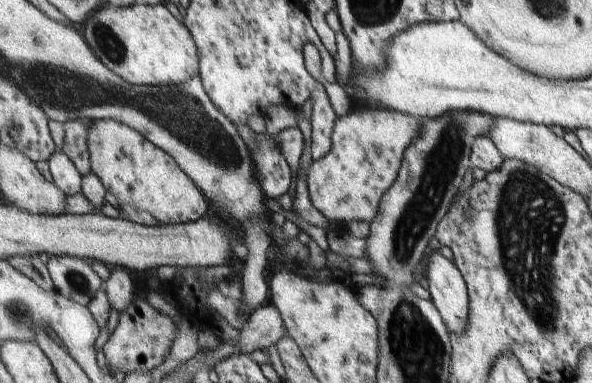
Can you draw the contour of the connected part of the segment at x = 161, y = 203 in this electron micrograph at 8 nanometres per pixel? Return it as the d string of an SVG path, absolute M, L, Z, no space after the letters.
M111 118L92 119L88 127L88 143L93 173L99 176L107 191L116 197L120 205L130 203L139 206L150 211L161 223L173 224L199 221L213 211L211 201L183 171L178 161L130 125Z

